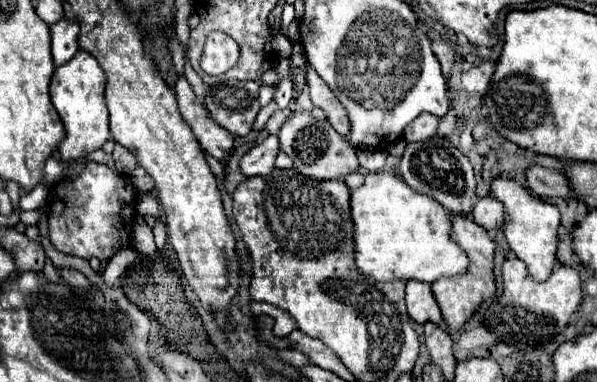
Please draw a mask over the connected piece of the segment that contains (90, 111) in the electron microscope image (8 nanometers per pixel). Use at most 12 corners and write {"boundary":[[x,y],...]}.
{"boundary":[[79,49],[51,77],[63,159],[109,139],[105,71]]}

